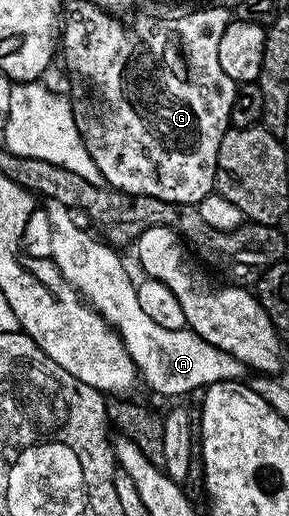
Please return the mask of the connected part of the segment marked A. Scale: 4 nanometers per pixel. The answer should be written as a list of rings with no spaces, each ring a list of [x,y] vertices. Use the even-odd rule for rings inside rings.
[[[53,201],[46,205],[47,222],[51,225],[51,261],[79,297],[119,333],[119,339],[125,344],[144,383],[147,381],[159,394],[191,394],[214,382],[234,382],[244,377],[245,367],[241,360],[209,344],[190,328],[174,330],[161,328],[161,324],[155,323],[137,301],[139,287],[136,279],[131,279],[126,264],[119,259],[120,251],[94,233],[91,235],[82,230],[75,223],[76,215],[68,207]]]

